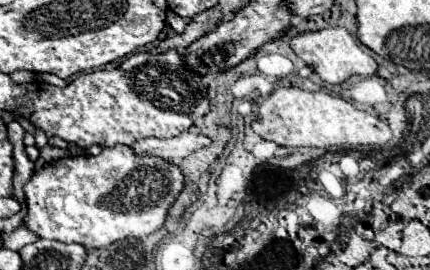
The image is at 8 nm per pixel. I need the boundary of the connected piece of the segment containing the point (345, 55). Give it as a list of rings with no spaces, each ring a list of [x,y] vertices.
[[[323,29],[315,33],[303,33],[291,39],[293,51],[327,83],[341,85],[351,77],[371,77],[377,73],[377,63],[371,55],[367,55],[361,43],[347,29]]]

